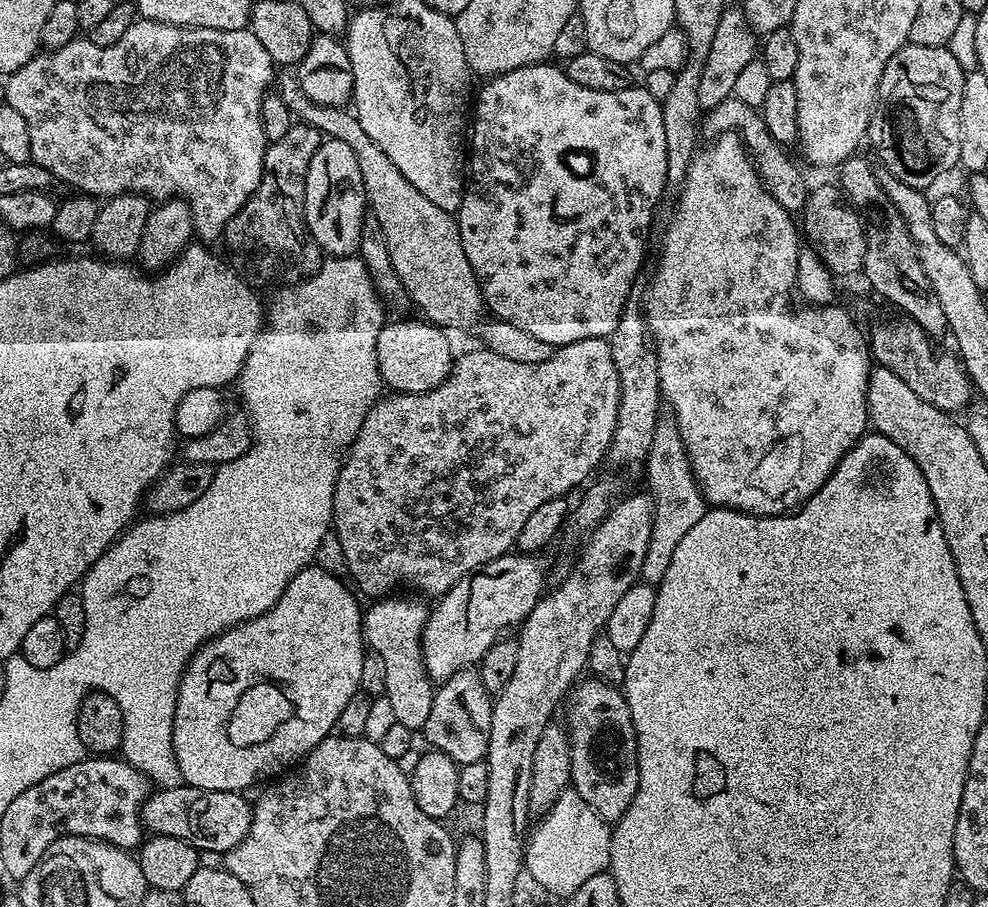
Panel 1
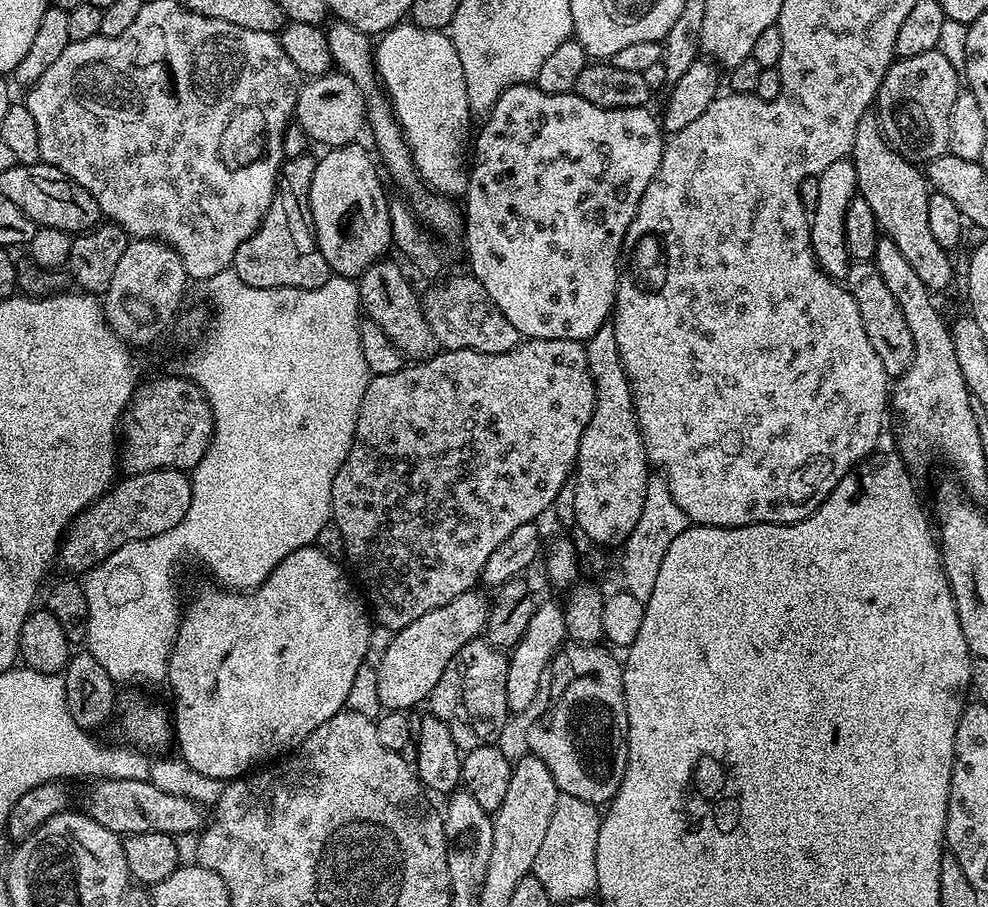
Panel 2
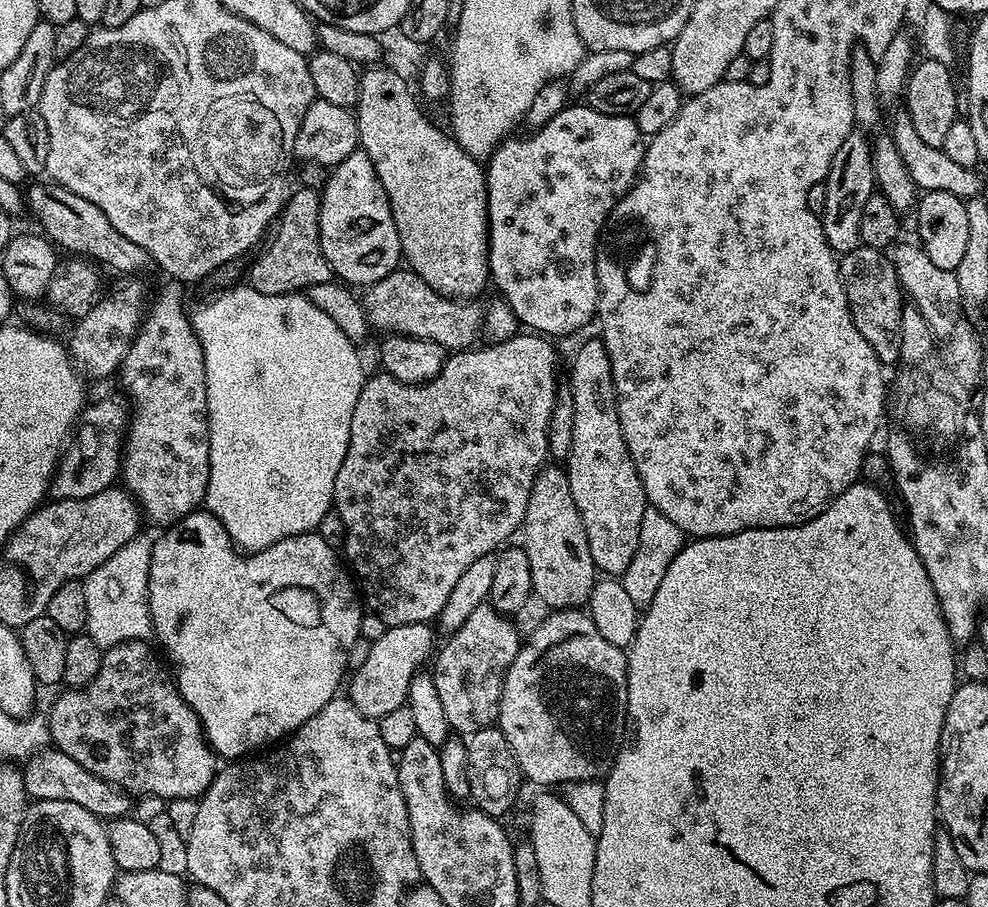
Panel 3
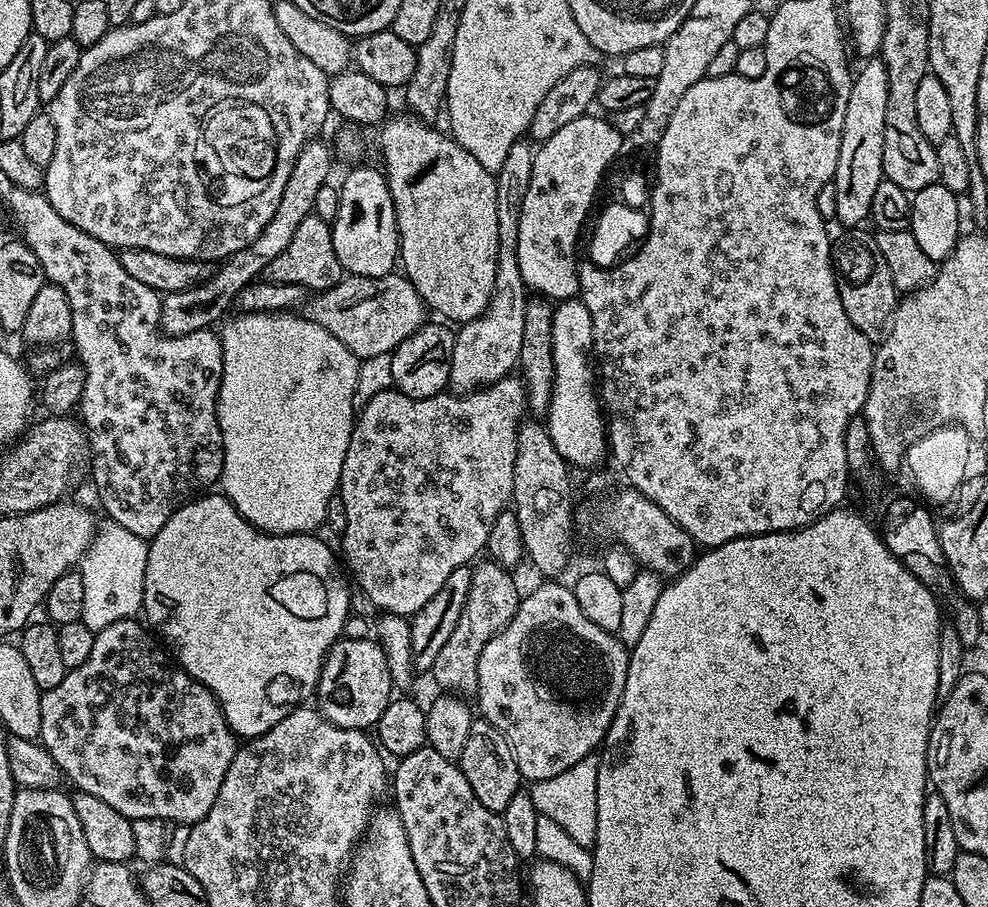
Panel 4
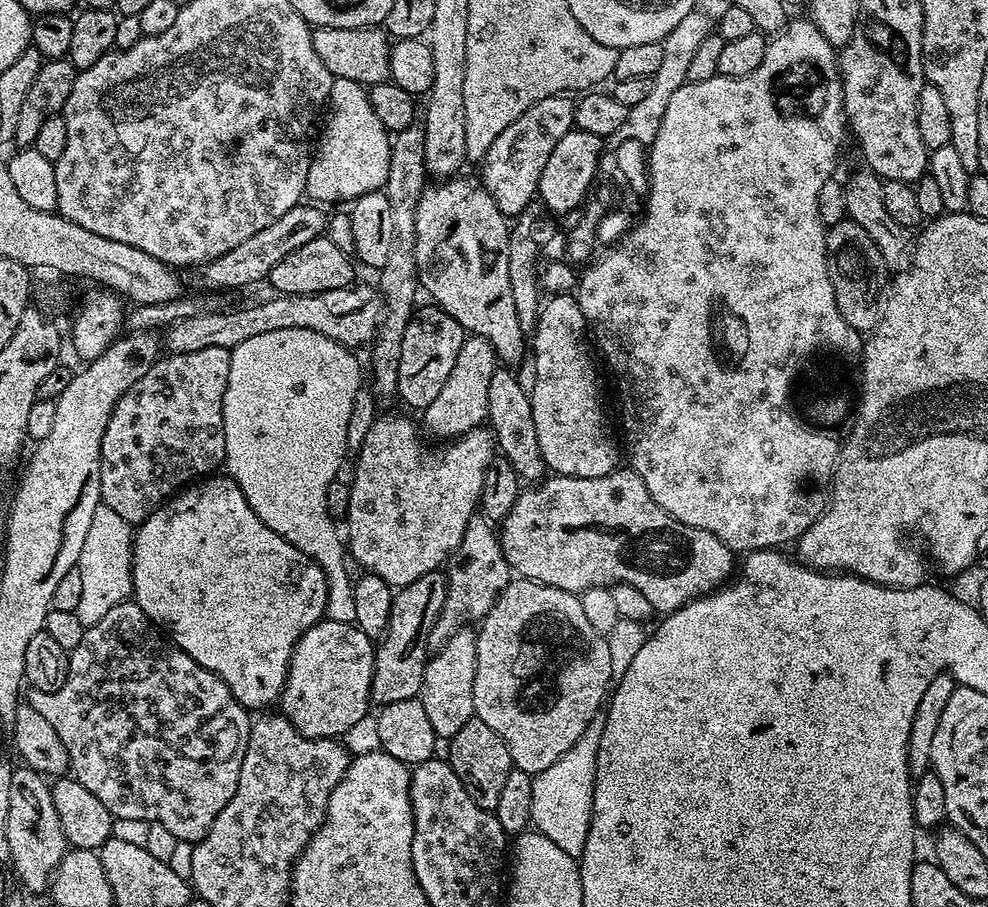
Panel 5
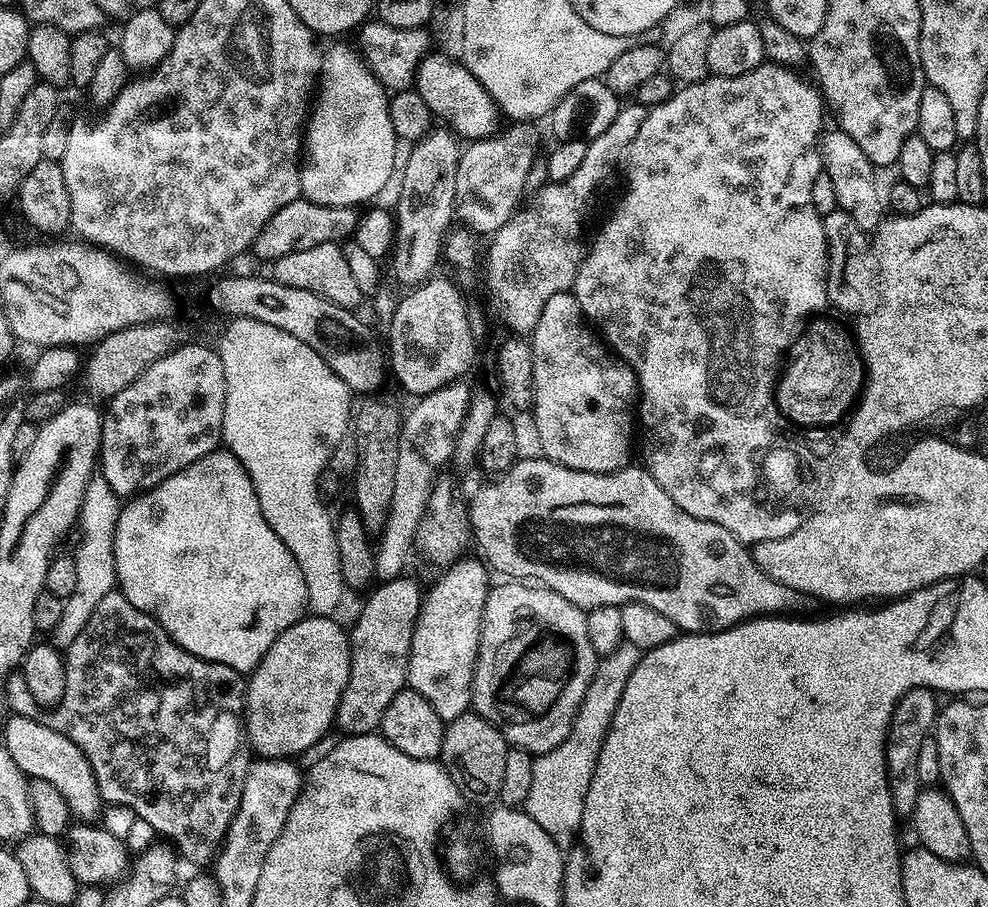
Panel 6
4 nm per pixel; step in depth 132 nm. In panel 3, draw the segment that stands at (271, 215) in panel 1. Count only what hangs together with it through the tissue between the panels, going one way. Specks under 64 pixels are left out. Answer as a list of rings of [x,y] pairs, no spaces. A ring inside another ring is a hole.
[[[303,186],[297,189],[293,196],[291,193],[285,199],[281,207],[271,233],[272,241],[270,236],[259,249],[260,257],[253,262],[252,269],[246,272],[247,283],[262,294],[303,293],[315,284],[330,280],[330,269],[320,245],[320,192]]]

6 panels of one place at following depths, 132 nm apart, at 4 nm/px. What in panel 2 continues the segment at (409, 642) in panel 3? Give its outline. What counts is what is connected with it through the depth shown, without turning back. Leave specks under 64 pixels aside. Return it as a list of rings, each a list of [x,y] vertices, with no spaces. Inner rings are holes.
[[[480,590],[458,594],[458,598],[446,602],[446,606],[422,614],[422,618],[393,635],[390,646],[374,668],[381,709],[412,710],[415,704],[423,705],[427,701],[434,686],[438,686],[438,678],[442,678],[442,670],[450,666],[450,658],[454,658],[466,642],[477,639],[485,631],[490,600],[483,594]]]

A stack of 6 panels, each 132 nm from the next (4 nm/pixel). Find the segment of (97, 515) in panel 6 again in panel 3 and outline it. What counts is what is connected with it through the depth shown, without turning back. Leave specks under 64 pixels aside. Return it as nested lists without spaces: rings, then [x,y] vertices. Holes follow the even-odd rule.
[[[143,538],[131,540],[115,556],[93,570],[90,578],[83,581],[86,598],[90,601],[90,635],[94,642],[100,644],[101,649],[113,648],[124,640],[147,641],[153,635],[148,609],[149,555],[149,541]]]

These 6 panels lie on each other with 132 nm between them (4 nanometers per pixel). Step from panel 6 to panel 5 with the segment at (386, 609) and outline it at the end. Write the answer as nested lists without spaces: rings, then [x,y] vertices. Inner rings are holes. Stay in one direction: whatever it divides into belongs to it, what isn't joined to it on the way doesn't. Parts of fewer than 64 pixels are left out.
[[[423,576],[393,595],[390,618],[383,636],[375,645],[374,674],[372,675],[371,703],[383,706],[390,702],[402,702],[420,695],[424,681],[424,665],[430,659],[430,637],[438,619],[438,600],[432,595],[436,588],[432,576]]]

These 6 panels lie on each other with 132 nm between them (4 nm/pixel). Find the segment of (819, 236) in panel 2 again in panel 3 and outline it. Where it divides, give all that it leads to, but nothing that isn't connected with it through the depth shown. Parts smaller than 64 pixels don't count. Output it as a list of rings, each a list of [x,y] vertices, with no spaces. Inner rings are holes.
[[[853,130],[838,147],[832,165],[824,181],[826,186],[826,202],[824,215],[820,217],[820,225],[824,228],[826,242],[838,254],[852,252],[861,247],[858,234],[858,222],[862,218],[862,210],[866,201],[877,191],[874,162],[872,161],[872,144],[863,131]]]

